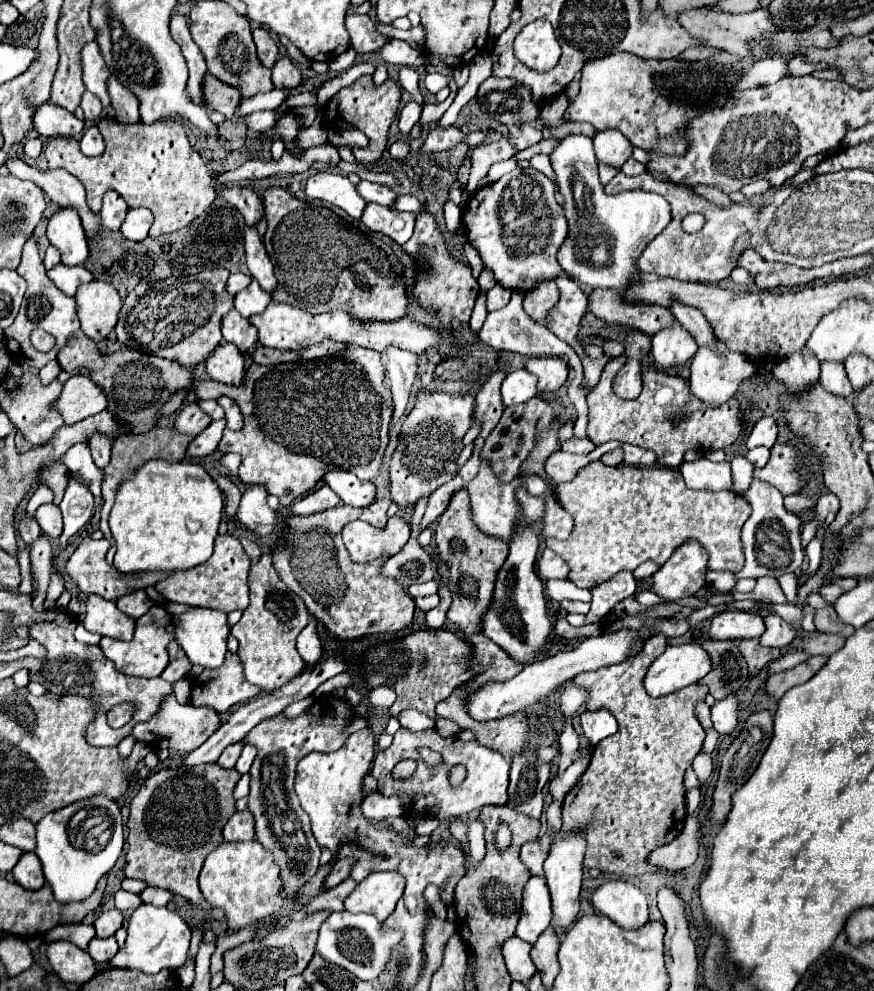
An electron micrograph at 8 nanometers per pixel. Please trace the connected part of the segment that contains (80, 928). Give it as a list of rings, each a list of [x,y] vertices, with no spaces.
[[[62,923],[62,925],[56,925],[52,931],[46,933],[46,941],[52,943],[52,941],[70,941],[74,945],[78,945],[80,949],[86,949],[90,939],[96,935],[94,927],[92,925],[84,925],[84,923]]]

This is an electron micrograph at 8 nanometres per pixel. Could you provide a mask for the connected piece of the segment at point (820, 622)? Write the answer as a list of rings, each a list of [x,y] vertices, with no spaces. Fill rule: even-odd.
[[[832,605],[822,607],[822,609],[814,609],[814,625],[820,633],[840,633],[844,637],[850,637],[854,631],[850,625],[838,625]]]

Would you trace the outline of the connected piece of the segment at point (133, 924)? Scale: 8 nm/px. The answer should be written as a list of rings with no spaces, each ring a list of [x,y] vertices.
[[[140,905],[130,923],[128,923],[128,939],[126,949],[118,951],[110,960],[111,967],[132,969],[142,973],[160,973],[162,969],[178,969],[188,961],[188,949],[190,949],[192,929],[188,923],[174,911],[166,907],[154,907],[154,905]]]

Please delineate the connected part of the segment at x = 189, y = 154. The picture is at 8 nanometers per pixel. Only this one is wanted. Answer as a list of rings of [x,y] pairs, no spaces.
[[[106,117],[98,123],[98,127],[106,141],[106,151],[100,157],[82,155],[79,141],[73,137],[54,137],[44,151],[50,169],[62,167],[82,181],[88,205],[94,213],[100,211],[102,195],[108,189],[114,189],[130,207],[146,207],[152,211],[154,221],[148,235],[160,237],[192,223],[216,199],[210,171],[200,159],[200,153],[190,145],[178,119],[162,119],[152,125],[124,125]]]

